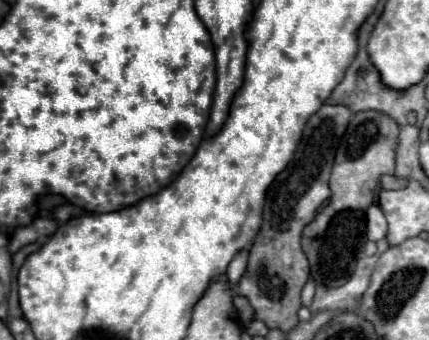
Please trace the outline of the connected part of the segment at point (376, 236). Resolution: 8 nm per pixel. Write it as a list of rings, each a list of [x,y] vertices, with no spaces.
[[[377,205],[367,209],[367,237],[369,241],[379,241],[387,235],[387,219]]]

